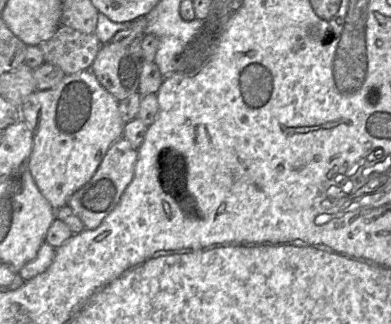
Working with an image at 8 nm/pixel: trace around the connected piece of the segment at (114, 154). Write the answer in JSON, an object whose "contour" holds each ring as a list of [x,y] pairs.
{"contour":[[[121,137],[110,146],[92,178],[68,199],[67,205],[82,220],[85,229],[97,228],[118,204],[133,179],[137,153],[138,149]]]}

